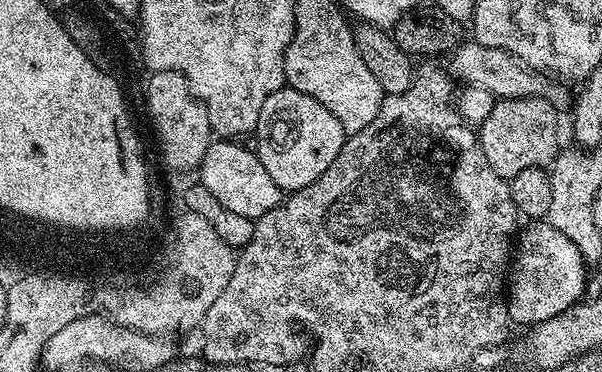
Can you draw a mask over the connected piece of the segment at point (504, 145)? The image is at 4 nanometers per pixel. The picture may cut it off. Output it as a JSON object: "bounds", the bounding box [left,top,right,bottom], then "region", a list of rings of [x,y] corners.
{"bounds":[476,96,558,180],"region":[[[535,96],[495,101],[492,112],[488,112],[476,130],[484,156],[492,164],[492,172],[511,180],[526,168],[549,167],[558,157],[558,114],[546,100]]]}

